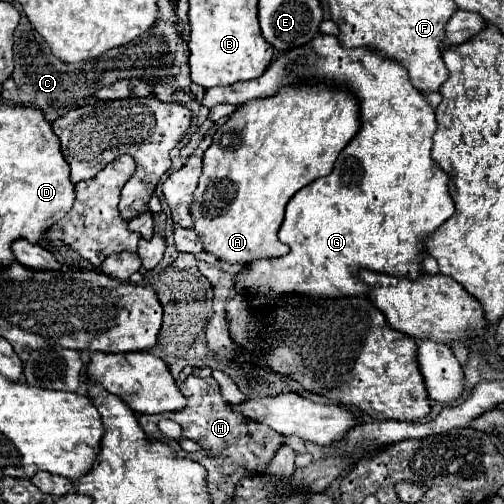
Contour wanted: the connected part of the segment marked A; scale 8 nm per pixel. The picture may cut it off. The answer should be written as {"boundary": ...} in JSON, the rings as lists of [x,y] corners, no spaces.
{"boundary":[[[328,85],[286,87],[274,97],[254,99],[238,107],[230,119],[216,129],[212,145],[204,153],[202,175],[190,205],[194,231],[198,233],[204,251],[212,253],[220,261],[240,265],[286,255],[290,247],[278,241],[278,229],[284,219],[286,203],[304,185],[332,171],[338,153],[356,135],[358,127],[356,99],[346,89]]]}

